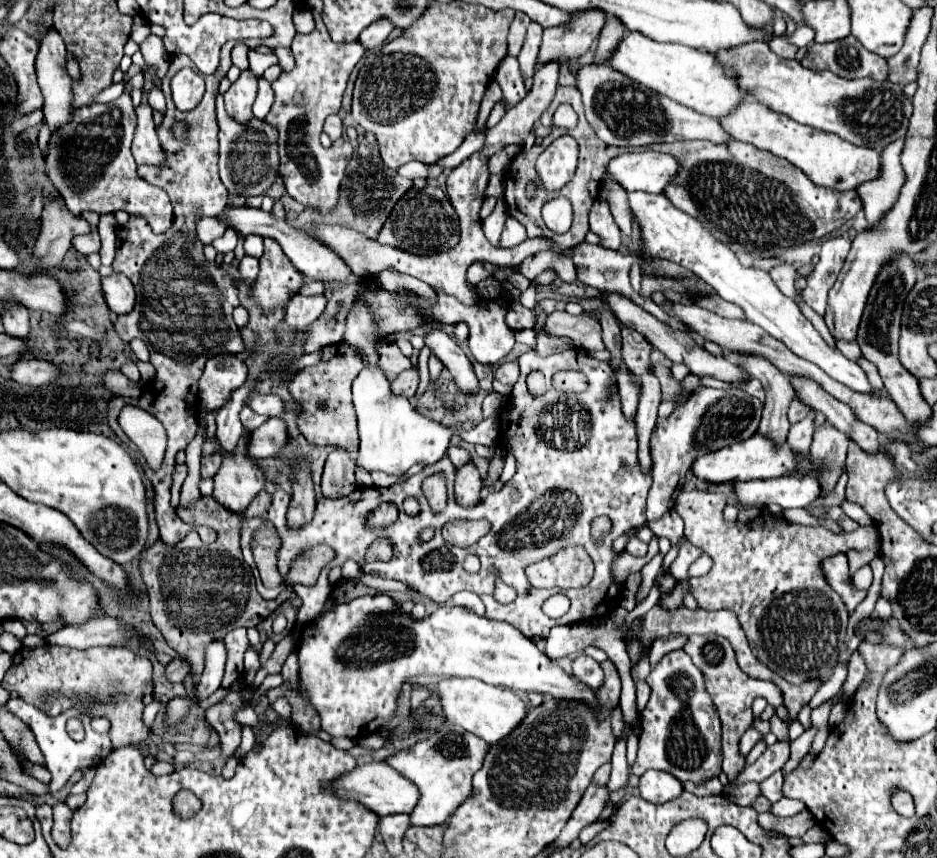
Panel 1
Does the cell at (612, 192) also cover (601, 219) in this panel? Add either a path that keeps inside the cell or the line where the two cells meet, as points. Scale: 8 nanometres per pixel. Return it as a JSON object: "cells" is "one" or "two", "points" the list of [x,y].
{"cells":"two","points":[[599,198],[608,202],[611,214],[614,216],[614,221],[620,227],[621,236],[625,240]]}

